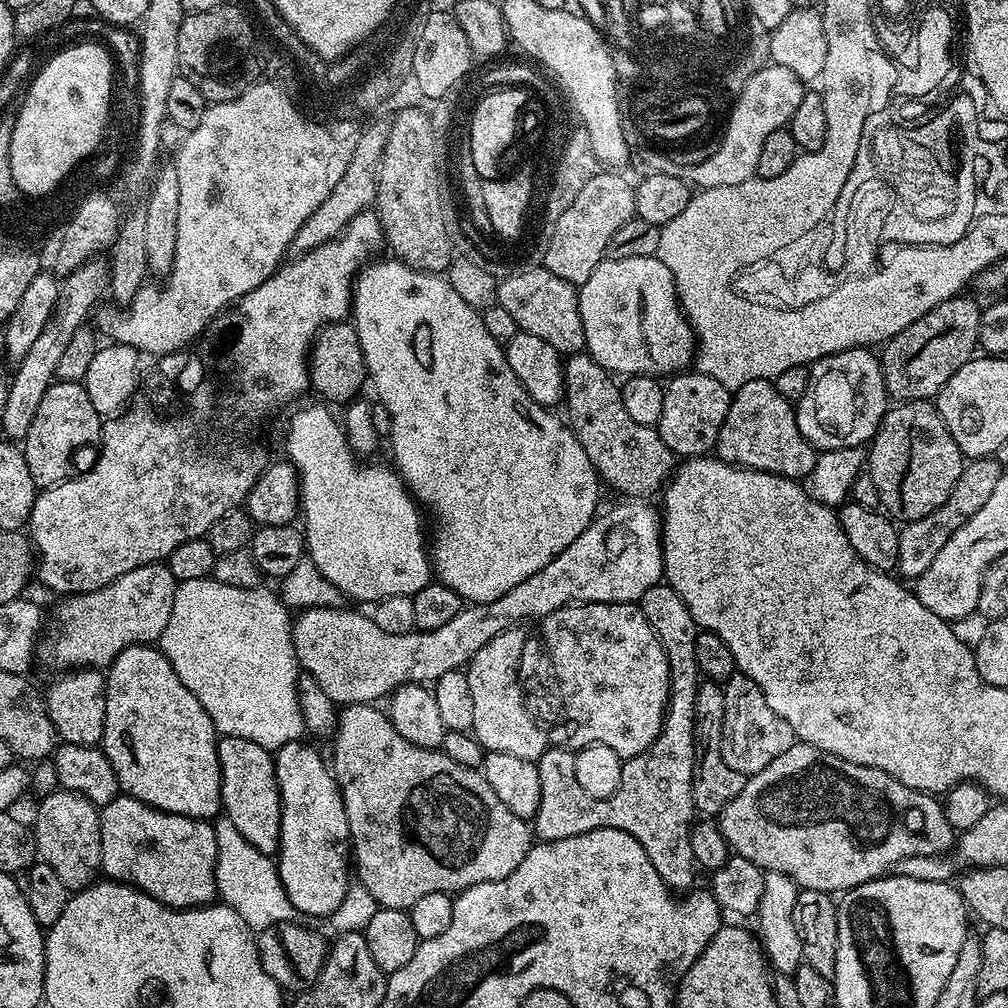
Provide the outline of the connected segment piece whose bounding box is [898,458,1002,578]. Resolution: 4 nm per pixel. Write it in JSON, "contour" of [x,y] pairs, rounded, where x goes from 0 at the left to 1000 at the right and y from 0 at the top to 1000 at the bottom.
{"contour":[[[968,454],[957,459],[942,494],[938,494],[938,498],[935,498],[931,506],[910,516],[902,516],[892,525],[891,567],[894,572],[908,573],[922,563],[923,558],[927,558],[927,550],[931,550],[931,546],[938,542],[938,534],[942,534],[942,530],[946,530],[950,522],[962,518],[962,514],[966,514],[966,510],[974,506],[978,494],[982,494],[986,482],[990,482],[993,467],[994,461],[987,454]]]}

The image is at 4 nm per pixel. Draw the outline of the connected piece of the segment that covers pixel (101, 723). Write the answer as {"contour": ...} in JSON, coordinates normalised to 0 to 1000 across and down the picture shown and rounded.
{"contour":[[[77,663],[63,668],[61,675],[49,681],[44,695],[50,708],[57,731],[63,737],[73,740],[96,741],[103,733],[105,720],[105,681],[104,668],[98,663]]]}

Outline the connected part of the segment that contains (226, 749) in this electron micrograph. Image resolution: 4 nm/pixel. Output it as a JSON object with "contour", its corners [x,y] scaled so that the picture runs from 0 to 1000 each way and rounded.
{"contour":[[[218,730],[214,739],[218,757],[218,797],[221,809],[260,847],[270,849],[278,840],[278,781],[274,775],[274,755],[267,743],[245,732]]]}

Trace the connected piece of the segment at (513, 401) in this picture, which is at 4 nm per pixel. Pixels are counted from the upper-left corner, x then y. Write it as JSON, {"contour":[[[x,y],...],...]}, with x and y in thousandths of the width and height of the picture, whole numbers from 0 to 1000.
{"contour":[[[392,256],[374,257],[372,260],[366,261],[358,268],[357,273],[351,279],[349,288],[349,305],[347,307],[348,320],[353,323],[355,331],[355,339],[359,339],[359,351],[361,358],[365,364],[365,372],[367,381],[373,384],[372,396],[383,403],[383,407],[387,407],[387,419],[389,420],[389,428],[387,430],[387,438],[389,437],[389,453],[388,459],[391,461],[398,474],[401,475],[401,482],[409,489],[410,496],[414,500],[425,504],[429,507],[429,512],[433,515],[433,525],[427,528],[427,559],[432,574],[438,579],[446,581],[446,585],[450,585],[450,589],[454,589],[464,599],[481,599],[482,597],[490,597],[494,593],[498,593],[498,589],[503,589],[507,583],[514,581],[514,577],[522,577],[522,573],[526,573],[526,569],[534,569],[534,565],[538,565],[538,562],[542,562],[542,558],[550,558],[550,554],[554,554],[554,550],[558,550],[558,546],[562,546],[562,542],[565,542],[565,538],[569,538],[569,534],[573,534],[573,530],[577,530],[577,526],[584,524],[593,511],[595,500],[595,484],[597,485],[597,477],[591,471],[591,464],[585,458],[585,454],[581,454],[581,446],[577,446],[577,442],[573,438],[573,435],[567,430],[567,426],[563,424],[559,416],[556,417],[551,412],[551,408],[538,404],[534,399],[530,399],[530,395],[526,395],[526,391],[522,391],[522,387],[518,383],[518,379],[514,379],[514,375],[510,371],[510,367],[506,367],[506,359],[502,359],[502,351],[499,344],[490,339],[490,335],[486,335],[486,327],[482,327],[480,322],[480,314],[472,307],[462,304],[462,300],[458,300],[458,296],[450,288],[450,284],[446,284],[443,277],[439,273],[432,270],[416,270],[407,265],[406,262],[400,262],[398,258]]]}

